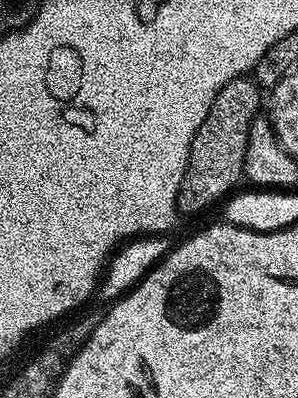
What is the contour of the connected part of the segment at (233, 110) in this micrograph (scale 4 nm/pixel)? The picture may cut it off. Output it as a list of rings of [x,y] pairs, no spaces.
[[[241,77],[230,81],[220,90],[218,97],[214,97],[214,105],[210,105],[210,113],[206,113],[206,121],[202,121],[198,133],[194,133],[194,141],[190,145],[188,168],[176,202],[183,214],[185,211],[188,215],[196,215],[216,202],[219,204],[237,190],[236,182],[244,179],[250,125],[261,114],[260,94],[262,88],[255,78]]]

